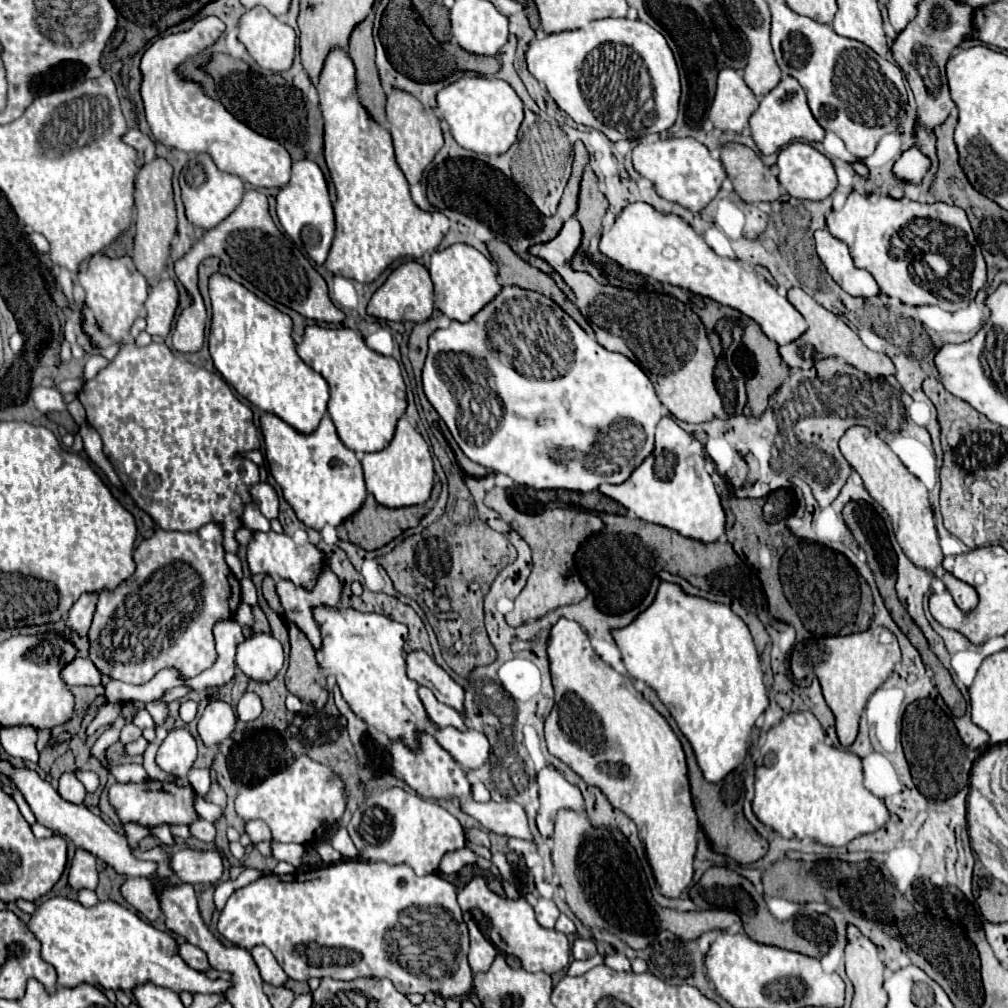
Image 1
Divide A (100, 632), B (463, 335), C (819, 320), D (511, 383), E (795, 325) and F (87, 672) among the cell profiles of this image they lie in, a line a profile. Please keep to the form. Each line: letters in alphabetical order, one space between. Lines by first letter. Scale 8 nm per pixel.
A
B D
C
E
F

